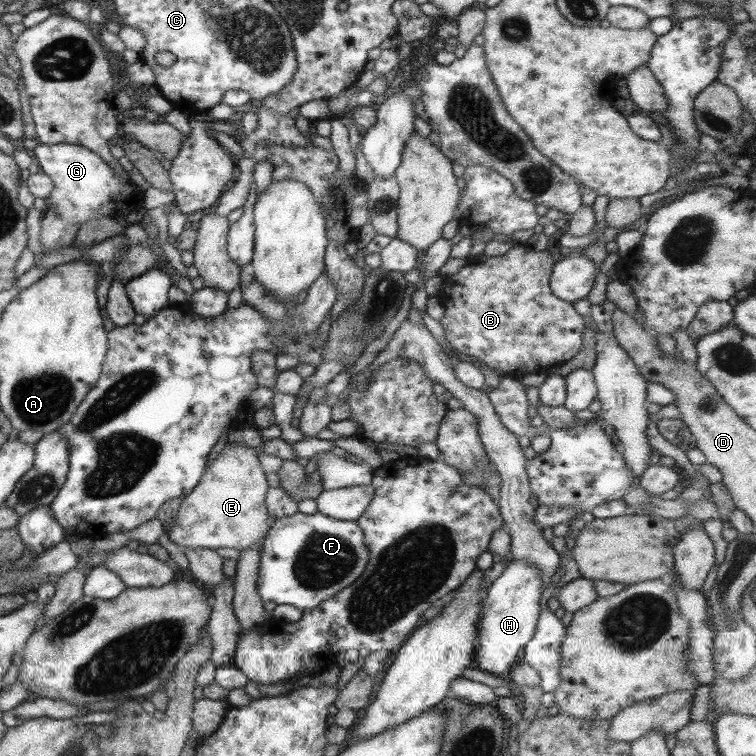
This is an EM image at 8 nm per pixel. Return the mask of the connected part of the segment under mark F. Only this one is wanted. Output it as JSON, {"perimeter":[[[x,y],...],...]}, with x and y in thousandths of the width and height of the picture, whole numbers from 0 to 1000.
{"perimeter":[[[392,677],[357,688],[356,701],[343,728],[343,751],[340,751],[340,787],[345,796],[356,794],[366,799],[382,799],[397,808],[411,807],[462,775],[480,757],[488,738],[488,726],[480,718],[480,702],[470,689],[443,688],[427,683],[425,677],[398,680]]]}

